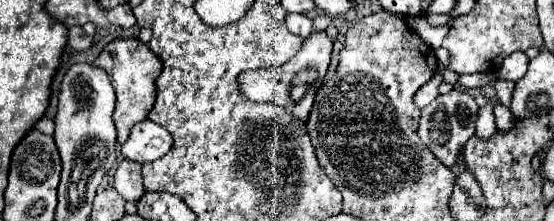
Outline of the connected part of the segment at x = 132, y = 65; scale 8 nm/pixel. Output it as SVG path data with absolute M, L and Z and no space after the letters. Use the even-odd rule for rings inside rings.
M118 38L102 50L102 54L94 60L94 66L102 68L108 74L108 78L116 90L114 122L116 122L116 130L118 130L118 142L122 144L130 136L132 126L138 124L140 120L146 120L148 112L154 106L154 100L156 100L154 82L162 72L162 60L138 38Z

